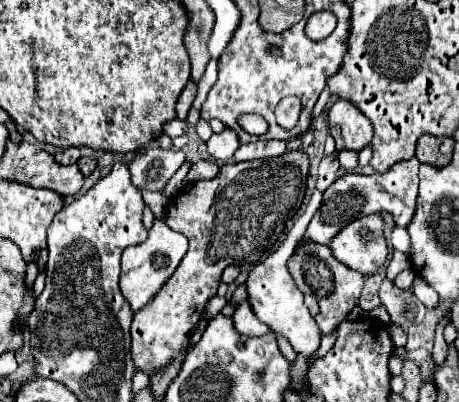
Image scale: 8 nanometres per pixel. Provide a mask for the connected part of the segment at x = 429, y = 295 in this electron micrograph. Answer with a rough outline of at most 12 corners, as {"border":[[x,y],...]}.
{"border":[[421,277],[413,283],[413,293],[431,311],[439,295]]}

